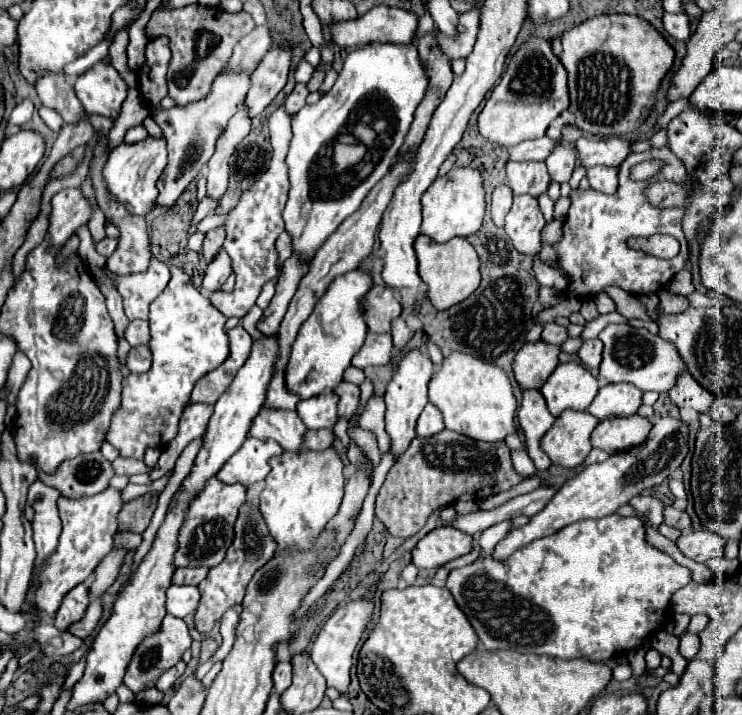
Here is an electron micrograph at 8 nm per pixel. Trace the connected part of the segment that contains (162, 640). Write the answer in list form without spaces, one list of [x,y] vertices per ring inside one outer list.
[[[166,614],[166,618],[162,620],[162,626],[158,632],[154,632],[152,636],[148,636],[140,646],[138,650],[134,652],[134,660],[130,662],[130,668],[126,670],[126,676],[124,676],[124,684],[134,692],[142,692],[146,688],[154,688],[156,686],[156,680],[168,670],[172,668],[184,654],[184,650],[188,650],[192,644],[192,638],[188,634],[188,628],[184,624],[182,618],[176,618],[176,616],[170,616]]]

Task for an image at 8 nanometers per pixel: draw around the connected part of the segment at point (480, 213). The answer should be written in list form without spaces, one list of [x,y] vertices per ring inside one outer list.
[[[454,166],[446,176],[438,176],[422,196],[422,234],[436,242],[448,242],[454,236],[476,234],[486,210],[484,178],[476,168]]]

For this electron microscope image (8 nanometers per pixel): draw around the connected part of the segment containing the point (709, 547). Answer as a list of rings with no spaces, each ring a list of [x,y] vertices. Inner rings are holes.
[[[698,530],[698,532],[682,532],[676,540],[676,546],[682,550],[686,558],[692,558],[694,562],[706,564],[710,558],[724,554],[724,540],[718,538],[712,532]]]

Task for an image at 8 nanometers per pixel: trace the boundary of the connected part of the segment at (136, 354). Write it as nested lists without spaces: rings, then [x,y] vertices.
[[[148,346],[130,350],[130,354],[128,354],[128,370],[132,374],[144,374],[144,372],[150,370],[150,366],[152,366],[152,352],[150,352]]]

